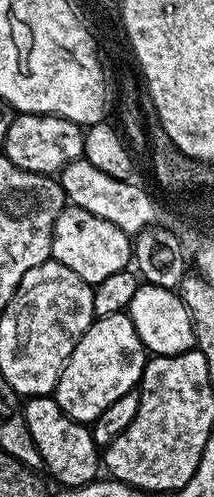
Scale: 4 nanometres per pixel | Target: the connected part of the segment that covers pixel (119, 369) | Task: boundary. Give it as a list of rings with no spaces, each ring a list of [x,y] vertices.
[[[126,312],[98,317],[92,320],[89,330],[85,330],[85,334],[77,342],[73,354],[67,359],[61,378],[55,387],[53,398],[69,418],[73,418],[79,424],[90,425],[105,409],[113,406],[113,402],[117,402],[117,398],[136,391],[139,381],[143,379],[143,368],[148,359],[149,353],[144,348],[141,338],[137,338],[137,330]]]

